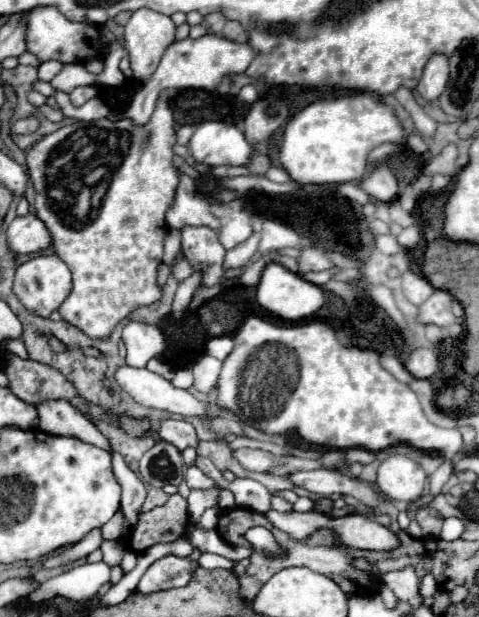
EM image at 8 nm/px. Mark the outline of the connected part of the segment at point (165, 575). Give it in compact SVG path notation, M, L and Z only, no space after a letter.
M195 549L191 559L179 559L175 555L163 557L159 561L155 561L141 577L137 591L143 595L155 593L155 591L163 591L163 589L173 589L173 587L185 587L193 575L193 571L197 569L195 559L201 553Z

